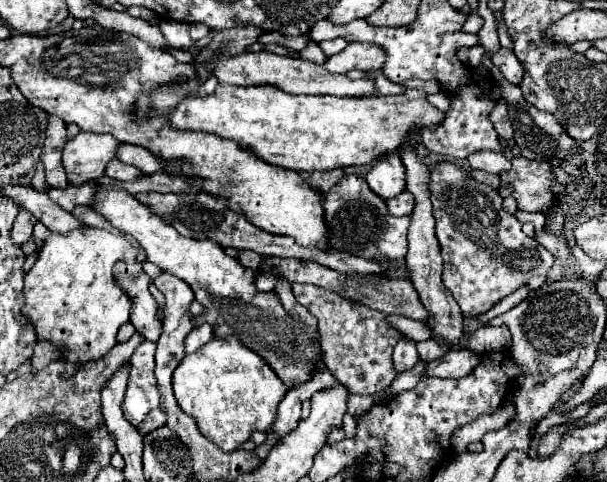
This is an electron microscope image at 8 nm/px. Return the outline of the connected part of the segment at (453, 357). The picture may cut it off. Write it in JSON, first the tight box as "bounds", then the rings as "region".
{"bounds":[425,351,481,377],"region":[[[451,351],[443,355],[441,359],[435,359],[427,365],[425,375],[437,375],[437,377],[465,377],[469,375],[475,365],[481,361],[481,357],[473,351]]]}

